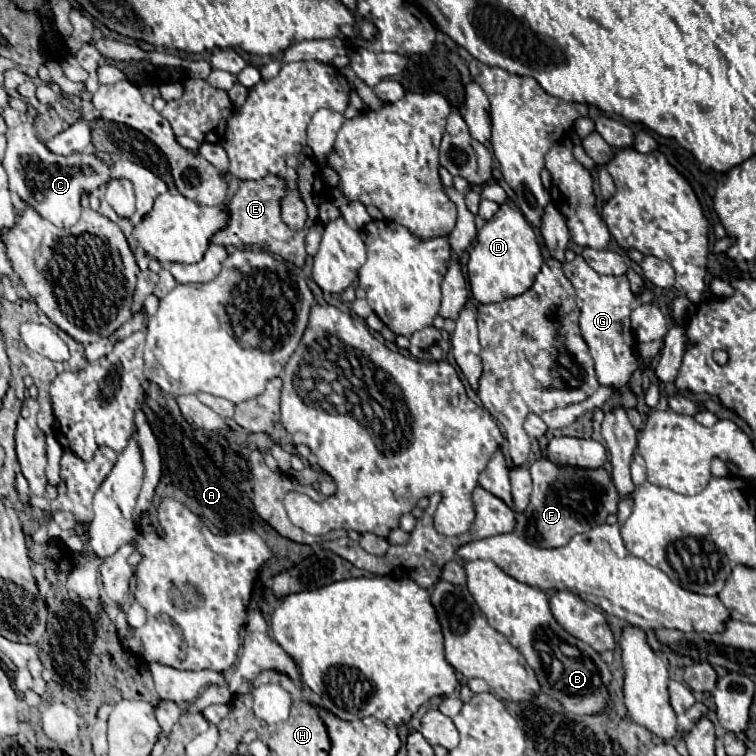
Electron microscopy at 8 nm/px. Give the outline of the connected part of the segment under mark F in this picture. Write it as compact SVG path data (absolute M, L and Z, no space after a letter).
M538 458L530 462L532 474L532 496L528 508L522 512L526 520L518 520L516 534L528 544L540 548L558 548L566 546L574 534L588 532L606 522L610 514L618 512L618 490L612 482L612 476L604 468L578 468L578 466L560 466L550 458Z

